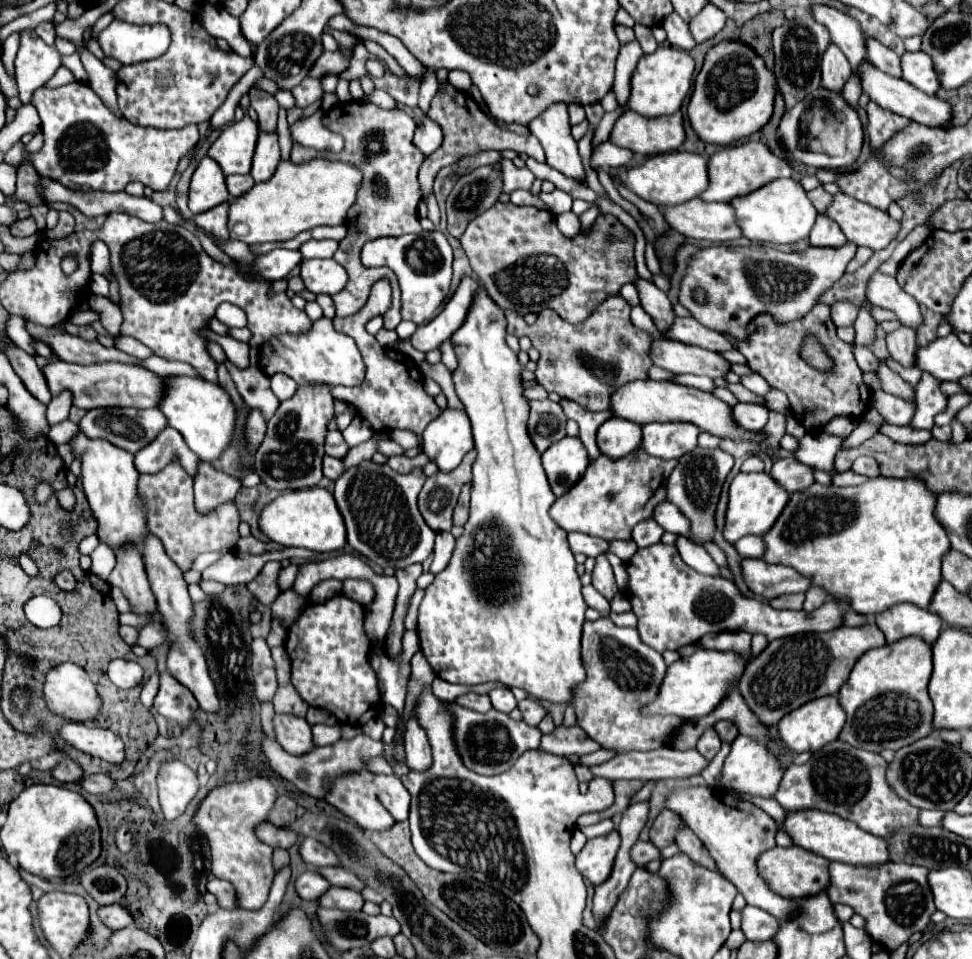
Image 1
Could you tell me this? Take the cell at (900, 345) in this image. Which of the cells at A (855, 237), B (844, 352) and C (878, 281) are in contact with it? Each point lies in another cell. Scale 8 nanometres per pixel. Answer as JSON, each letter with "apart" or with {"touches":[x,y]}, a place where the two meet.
{"A":"apart","B":"apart","C":{"touches":[908,326]}}

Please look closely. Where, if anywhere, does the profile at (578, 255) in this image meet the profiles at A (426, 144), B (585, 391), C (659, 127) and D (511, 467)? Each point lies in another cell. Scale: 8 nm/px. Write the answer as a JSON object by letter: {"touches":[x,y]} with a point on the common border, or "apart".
{"A":"apart","B":{"touches":[584,318]},"C":"apart","D":{"touches":[492,298]}}

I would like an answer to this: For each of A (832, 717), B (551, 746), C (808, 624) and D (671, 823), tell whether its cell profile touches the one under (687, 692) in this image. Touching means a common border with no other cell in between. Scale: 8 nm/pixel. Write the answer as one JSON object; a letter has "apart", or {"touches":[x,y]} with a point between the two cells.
{"A":"apart","B":"apart","C":{"touches":[763,634]},"D":"apart"}

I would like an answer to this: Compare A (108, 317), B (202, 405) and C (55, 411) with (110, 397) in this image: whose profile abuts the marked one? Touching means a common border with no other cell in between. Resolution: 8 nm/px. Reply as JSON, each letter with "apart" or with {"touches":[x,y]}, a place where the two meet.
{"A":"apart","B":{"touches":[161,391]},"C":{"touches":[69,392]}}

